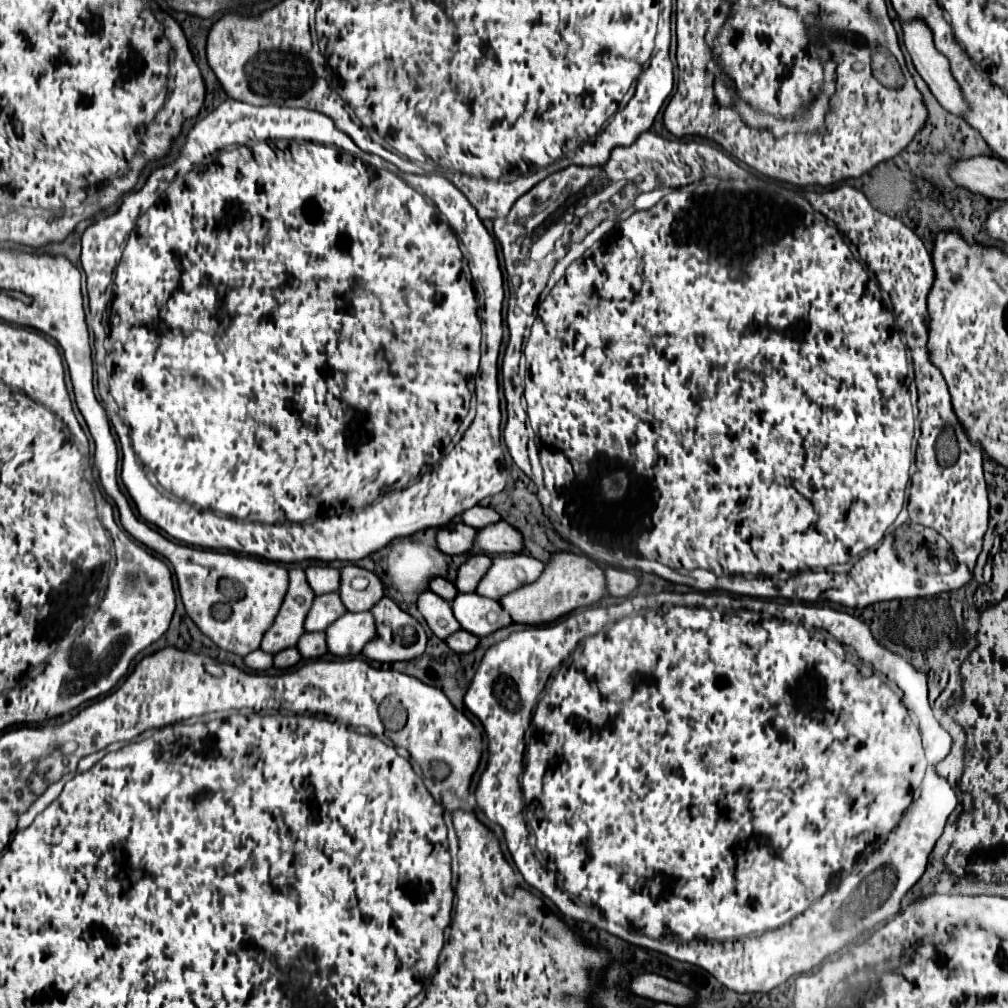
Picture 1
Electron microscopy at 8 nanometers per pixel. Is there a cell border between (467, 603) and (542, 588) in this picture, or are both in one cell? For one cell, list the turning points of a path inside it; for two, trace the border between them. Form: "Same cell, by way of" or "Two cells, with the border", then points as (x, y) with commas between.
Two cells, with the border (500, 601), (500, 604), (509, 612), (509, 615), (512, 617), (513, 622)

